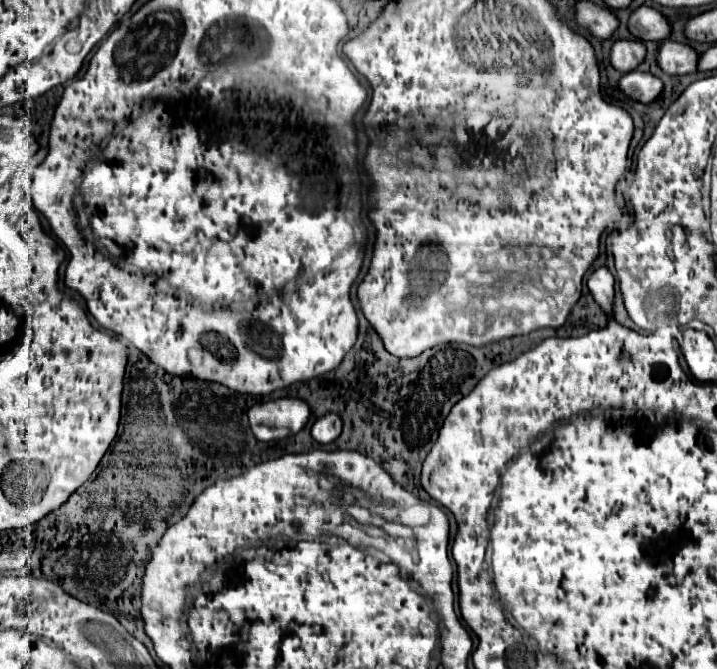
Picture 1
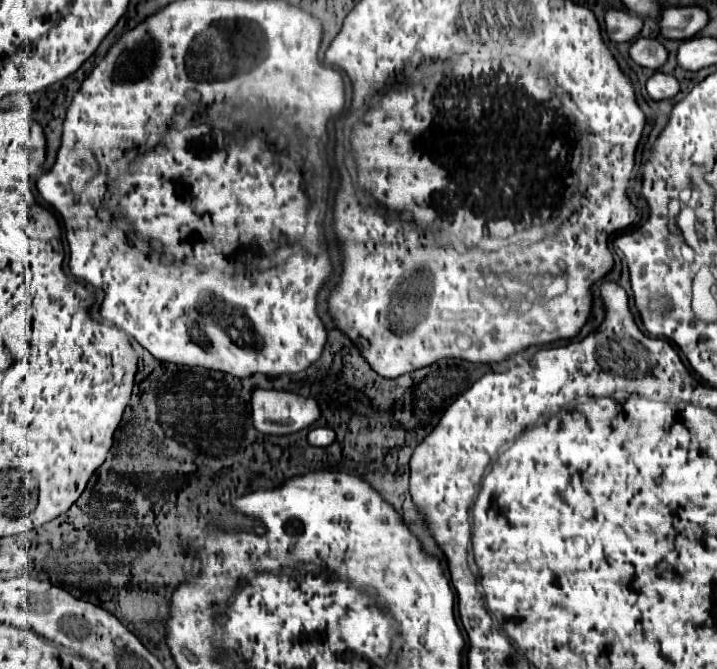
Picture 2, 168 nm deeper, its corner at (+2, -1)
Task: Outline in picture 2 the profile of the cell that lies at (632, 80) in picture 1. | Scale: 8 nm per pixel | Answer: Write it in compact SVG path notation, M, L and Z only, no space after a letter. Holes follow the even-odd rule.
M657 71L653 77L649 77L647 91L655 101L671 99L679 93L679 81L673 75L665 75L665 73Z

